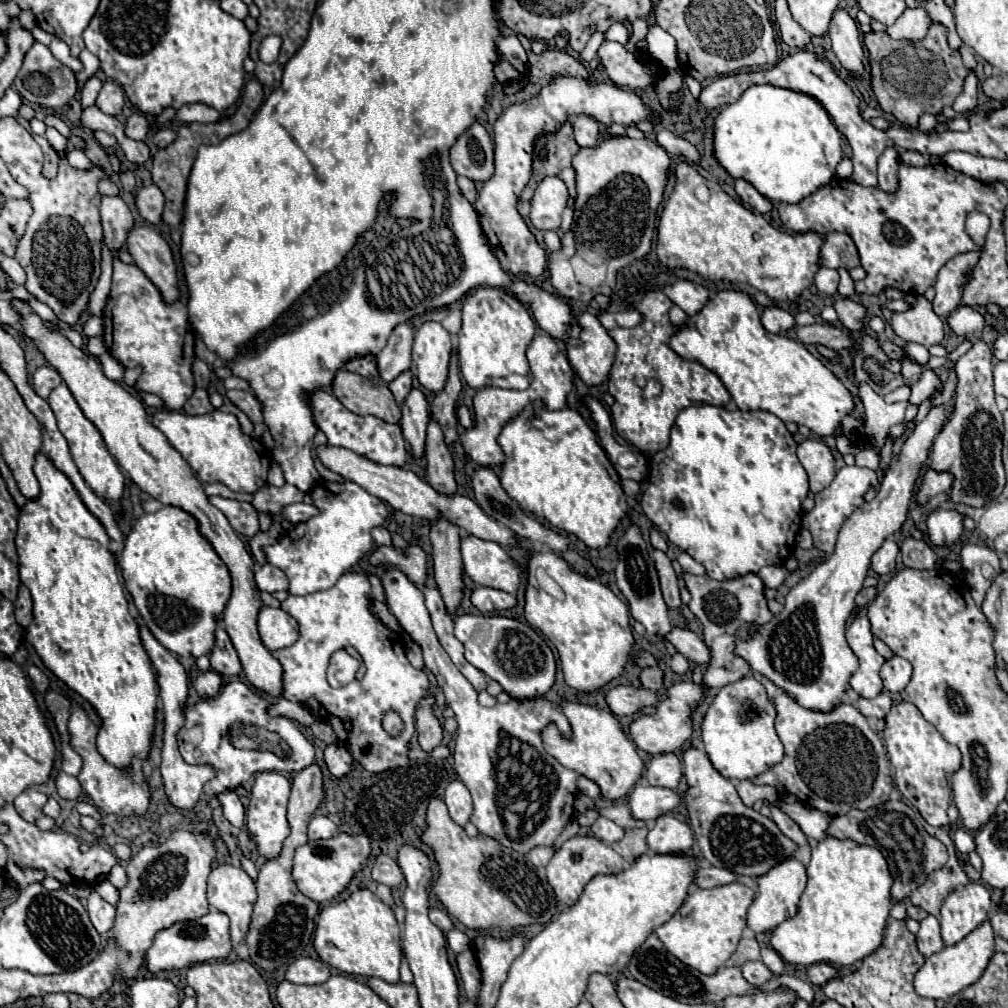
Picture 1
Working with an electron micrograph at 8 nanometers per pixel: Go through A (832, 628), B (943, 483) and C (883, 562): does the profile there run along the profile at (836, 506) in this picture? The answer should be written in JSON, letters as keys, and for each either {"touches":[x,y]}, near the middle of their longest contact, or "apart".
{"A":{"touches":[841,527]},"B":"apart","C":"apart"}

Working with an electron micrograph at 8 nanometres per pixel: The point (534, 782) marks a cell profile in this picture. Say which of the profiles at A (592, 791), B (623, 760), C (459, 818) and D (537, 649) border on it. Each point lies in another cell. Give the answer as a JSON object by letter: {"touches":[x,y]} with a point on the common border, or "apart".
{"A":{"touches":[576,785]},"B":{"touches":[563,736]},"C":{"touches":[470,795]},"D":{"touches":[526,698]}}

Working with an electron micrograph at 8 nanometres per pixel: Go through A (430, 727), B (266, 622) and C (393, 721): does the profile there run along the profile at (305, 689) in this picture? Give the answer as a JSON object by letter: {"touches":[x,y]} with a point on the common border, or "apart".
{"A":{"touches":[414,714]},"B":{"touches":[296,623]},"C":{"touches":[385,729]}}

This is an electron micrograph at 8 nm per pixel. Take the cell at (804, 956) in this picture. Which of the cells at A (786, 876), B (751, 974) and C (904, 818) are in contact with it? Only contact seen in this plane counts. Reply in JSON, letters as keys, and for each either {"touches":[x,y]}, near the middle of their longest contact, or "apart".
{"A":{"touches":[799,899]},"B":"apart","C":{"touches":[874,847]}}

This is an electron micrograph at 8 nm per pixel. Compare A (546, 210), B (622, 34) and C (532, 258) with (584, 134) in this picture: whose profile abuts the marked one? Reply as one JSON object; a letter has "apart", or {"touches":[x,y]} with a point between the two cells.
{"A":"apart","B":"apart","C":{"touches":[589,116]}}

